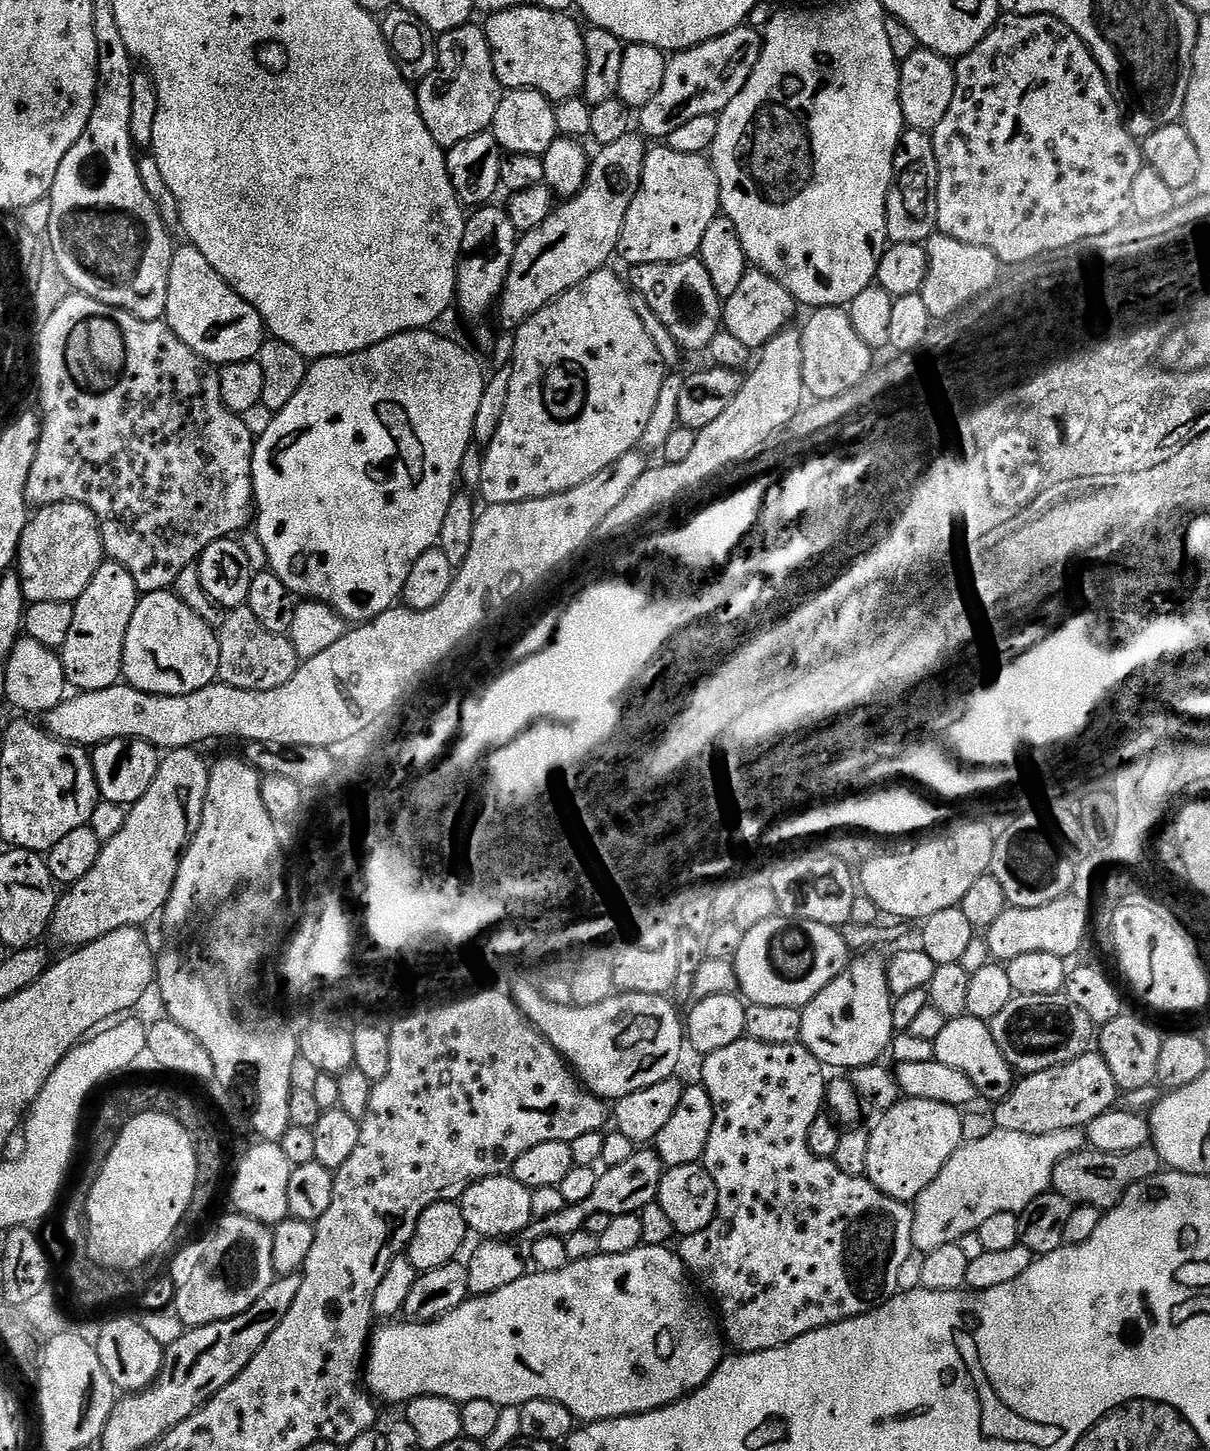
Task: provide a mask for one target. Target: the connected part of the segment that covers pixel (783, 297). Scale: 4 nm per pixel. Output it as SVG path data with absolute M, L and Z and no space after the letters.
M749 267L742 282L730 294L722 304L722 328L723 331L734 334L738 342L743 342L747 348L759 350L764 347L770 338L781 332L783 328L793 323L792 315L798 311L796 299L770 274L760 271L758 268Z

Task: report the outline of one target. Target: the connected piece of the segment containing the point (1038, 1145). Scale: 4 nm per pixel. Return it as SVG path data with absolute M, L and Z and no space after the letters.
M1078 1128L1041 1136L997 1130L982 1138L982 1142L964 1144L914 1202L913 1249L922 1253L938 1250L938 1246L955 1244L964 1235L975 1232L993 1214L1018 1214L1030 1206L1034 1198L1049 1191L1054 1166L1058 1166L1062 1158L1085 1151L1085 1148L1085 1133Z

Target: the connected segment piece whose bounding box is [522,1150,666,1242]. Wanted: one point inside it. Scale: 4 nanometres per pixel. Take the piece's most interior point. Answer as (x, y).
(627, 1188)

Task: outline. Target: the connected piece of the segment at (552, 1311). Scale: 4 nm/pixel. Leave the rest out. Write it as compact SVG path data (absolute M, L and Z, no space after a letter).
M641 1246L634 1250L630 1250L626 1254L614 1254L613 1256L606 1256L603 1254L597 1254L586 1258L585 1260L573 1260L569 1262L562 1270L554 1270L553 1272L542 1272L539 1270L533 1271L531 1274L525 1274L518 1278L517 1281L511 1282L511 1284L502 1286L501 1289L494 1290L493 1293L488 1293L485 1296L477 1296L475 1298L469 1298L465 1300L462 1306L458 1306L450 1314L446 1314L441 1320L431 1320L428 1324L418 1324L415 1322L403 1322L404 1324L396 1324L400 1322L388 1322L385 1328L377 1327L373 1331L370 1337L370 1351L366 1356L366 1388L369 1393L377 1401L385 1400L388 1404L400 1404L400 1406L407 1405L409 1400L418 1398L419 1396L437 1396L438 1398L446 1398L452 1400L458 1405L465 1404L466 1402L474 1402L475 1400L481 1400L482 1402L494 1402L499 1408L515 1408L526 1402L530 1402L534 1398L550 1398L554 1402L558 1402L562 1406L566 1406L566 1410L570 1410L570 1414L575 1416L577 1421L580 1422L595 1422L597 1420L617 1420L620 1416L637 1416L643 1412L653 1412L659 1408L665 1408L670 1406L674 1402L678 1402L683 1396L688 1396L691 1392L697 1392L701 1386L706 1383L708 1379L714 1374L716 1367L726 1359L726 1340L722 1335L721 1329L718 1327L718 1320L715 1315L712 1316L708 1313L708 1308L702 1301L696 1297L697 1289L694 1287L693 1281L690 1279L689 1273L684 1267L684 1263L681 1262L679 1255L671 1247L665 1246L662 1248L650 1248L647 1246Z

